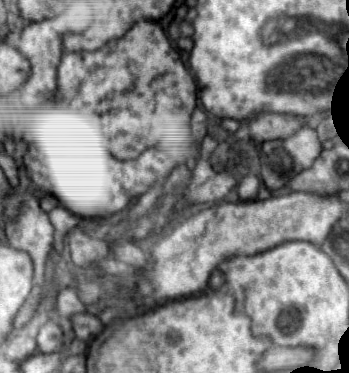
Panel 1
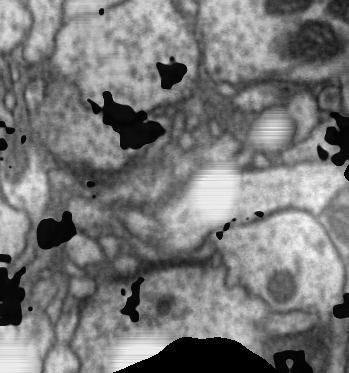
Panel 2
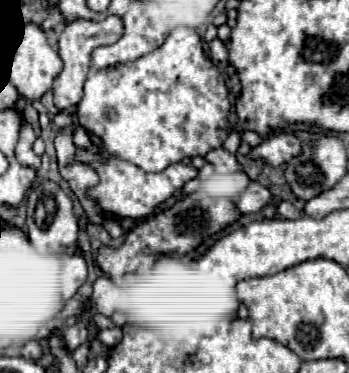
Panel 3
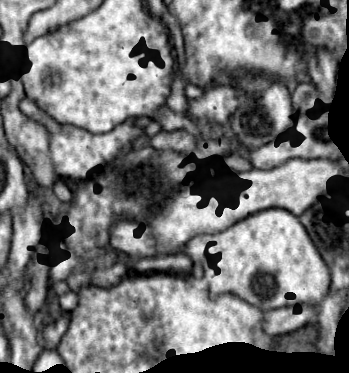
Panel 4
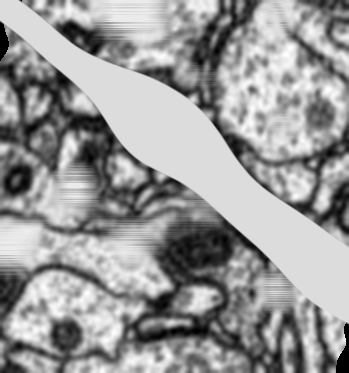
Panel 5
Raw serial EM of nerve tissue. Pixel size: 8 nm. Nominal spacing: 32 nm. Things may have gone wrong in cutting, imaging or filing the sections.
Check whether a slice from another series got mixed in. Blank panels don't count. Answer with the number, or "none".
none

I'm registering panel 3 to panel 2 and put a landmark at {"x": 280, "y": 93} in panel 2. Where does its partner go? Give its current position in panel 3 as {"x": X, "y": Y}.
{"x": 309, "y": 144}

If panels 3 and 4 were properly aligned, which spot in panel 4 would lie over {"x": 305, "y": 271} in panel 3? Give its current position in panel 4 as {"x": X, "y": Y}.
{"x": 258, "y": 222}

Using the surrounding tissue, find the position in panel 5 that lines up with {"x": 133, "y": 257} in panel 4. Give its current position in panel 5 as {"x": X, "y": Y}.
{"x": 202, "y": 315}

